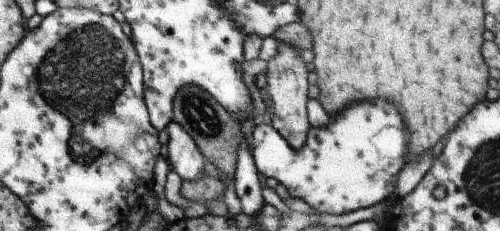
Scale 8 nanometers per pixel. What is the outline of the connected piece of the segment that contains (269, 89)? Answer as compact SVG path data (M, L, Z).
M276 40L277 53L266 61L266 97L272 106L271 127L278 131L293 149L299 149L308 139L309 124L306 117L306 66L300 58L300 50L288 43Z

